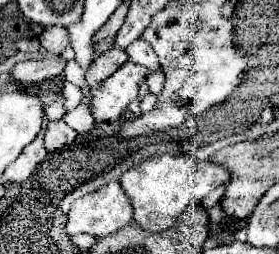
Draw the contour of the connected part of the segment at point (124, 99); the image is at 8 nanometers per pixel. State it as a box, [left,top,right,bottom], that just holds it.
[89,62,149,122]

